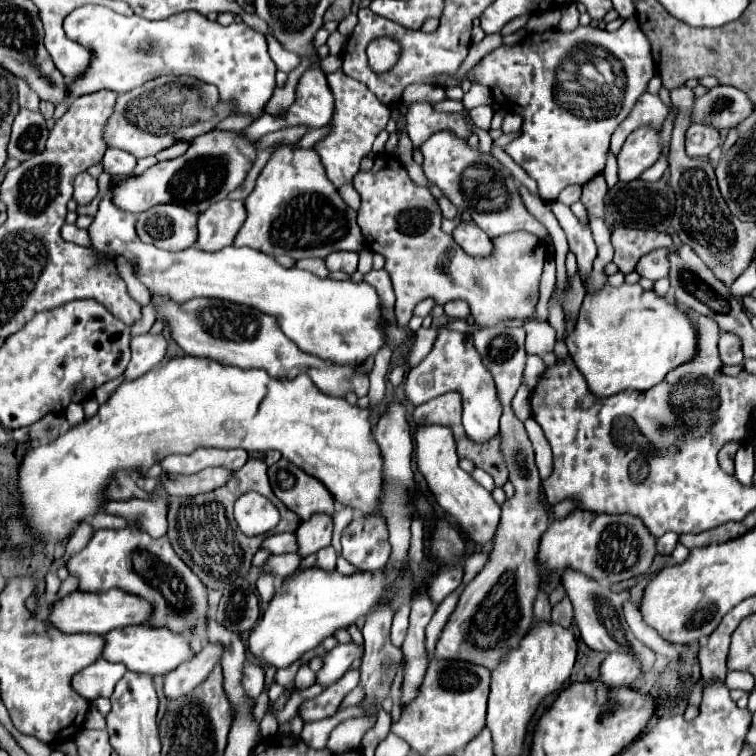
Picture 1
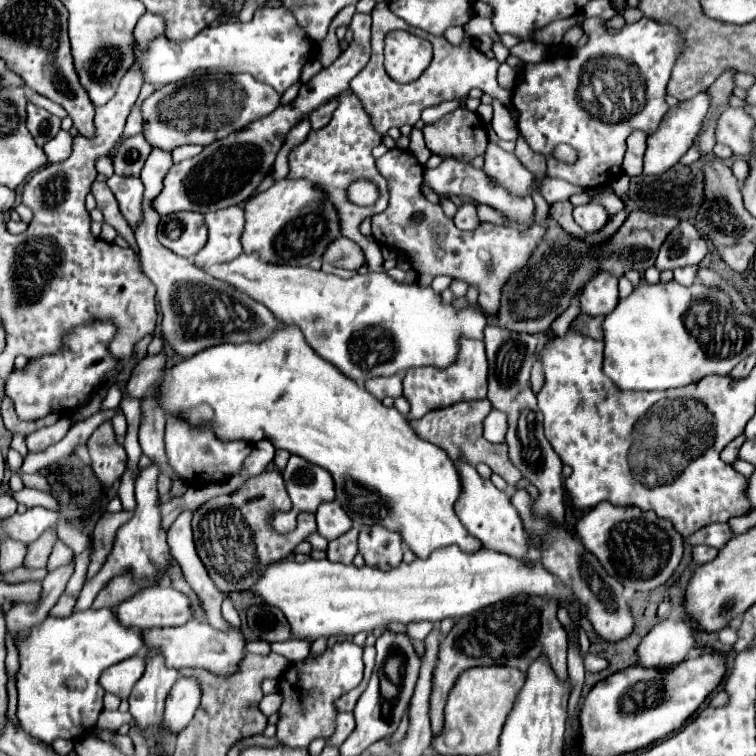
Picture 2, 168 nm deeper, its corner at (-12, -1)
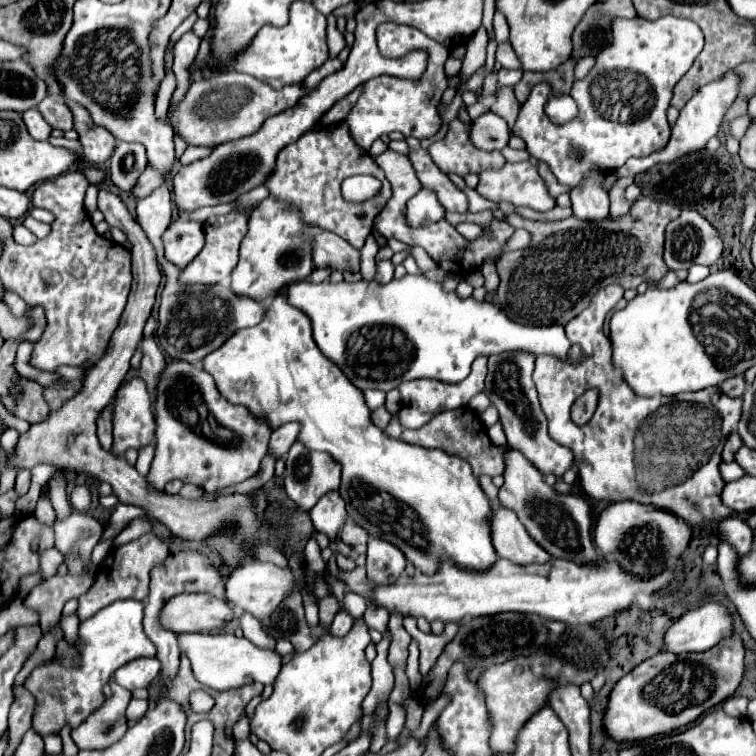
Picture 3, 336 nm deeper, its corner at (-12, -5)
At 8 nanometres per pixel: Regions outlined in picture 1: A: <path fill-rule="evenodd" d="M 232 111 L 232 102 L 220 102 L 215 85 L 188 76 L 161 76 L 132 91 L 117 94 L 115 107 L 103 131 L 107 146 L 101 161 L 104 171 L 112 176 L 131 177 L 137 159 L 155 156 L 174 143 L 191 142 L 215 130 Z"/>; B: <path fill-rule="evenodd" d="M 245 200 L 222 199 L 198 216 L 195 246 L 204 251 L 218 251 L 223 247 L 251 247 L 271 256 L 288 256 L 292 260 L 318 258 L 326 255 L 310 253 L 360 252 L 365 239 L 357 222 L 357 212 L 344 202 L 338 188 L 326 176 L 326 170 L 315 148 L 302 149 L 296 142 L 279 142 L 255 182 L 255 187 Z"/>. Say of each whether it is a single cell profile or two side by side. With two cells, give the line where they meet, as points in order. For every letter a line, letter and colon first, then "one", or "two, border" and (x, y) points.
A: two, border (107, 148), (123, 149), (136, 159)
B: two, border (245, 200), (246, 215), (235, 235), (233, 244)

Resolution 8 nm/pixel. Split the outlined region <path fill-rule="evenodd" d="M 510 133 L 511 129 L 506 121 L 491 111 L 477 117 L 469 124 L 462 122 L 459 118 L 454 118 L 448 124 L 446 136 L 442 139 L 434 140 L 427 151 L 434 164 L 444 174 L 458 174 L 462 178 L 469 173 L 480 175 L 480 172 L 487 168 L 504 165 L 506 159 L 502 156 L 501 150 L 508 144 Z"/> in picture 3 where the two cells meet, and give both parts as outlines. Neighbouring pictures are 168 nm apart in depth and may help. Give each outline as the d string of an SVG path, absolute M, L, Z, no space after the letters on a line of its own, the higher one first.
M491 111L470 123L471 140L479 150L501 151L508 144L510 133L506 121Z
M459 118L448 124L446 136L434 140L427 151L440 171L462 178L469 173L480 175L487 168L501 167L506 162L501 151L487 152L476 148L470 136L470 123Z

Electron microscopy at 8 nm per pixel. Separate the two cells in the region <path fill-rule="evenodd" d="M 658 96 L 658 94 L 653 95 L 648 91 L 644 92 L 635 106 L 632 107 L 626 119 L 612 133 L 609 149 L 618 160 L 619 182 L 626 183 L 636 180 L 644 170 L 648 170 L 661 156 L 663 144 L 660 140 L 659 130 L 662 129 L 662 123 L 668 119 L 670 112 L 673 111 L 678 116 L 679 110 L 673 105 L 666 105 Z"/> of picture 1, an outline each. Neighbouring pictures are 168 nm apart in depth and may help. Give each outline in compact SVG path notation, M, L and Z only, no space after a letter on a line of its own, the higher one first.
M648 91L638 99L635 106L632 107L626 119L618 125L611 136L610 150L614 156L618 155L622 144L632 131L640 127L652 127L654 130L661 130L662 123L668 119L670 112L673 111L678 116L679 110L673 105L666 105L659 95L653 95Z
M640 127L628 135L626 142L622 144L616 156L616 160L618 160L619 182L626 183L636 180L644 170L648 170L651 165L656 163L661 156L660 154L663 147L660 137L659 130L654 130L652 127Z

